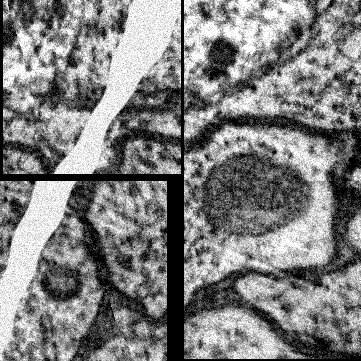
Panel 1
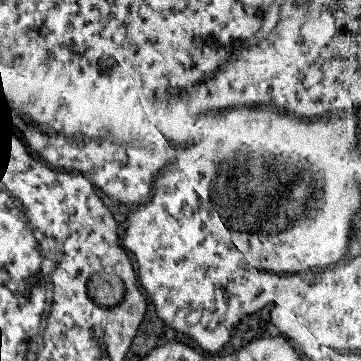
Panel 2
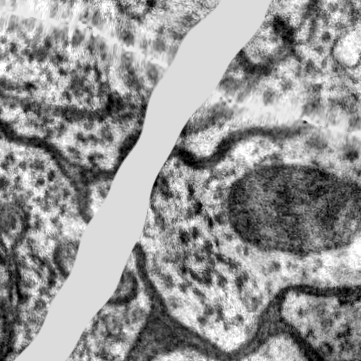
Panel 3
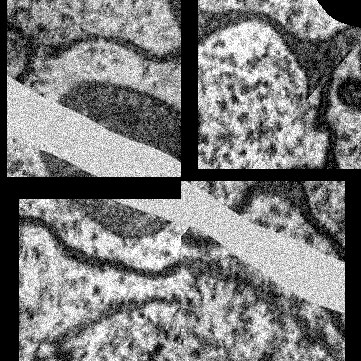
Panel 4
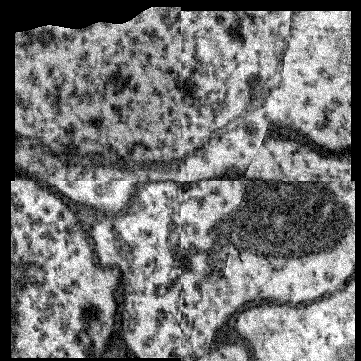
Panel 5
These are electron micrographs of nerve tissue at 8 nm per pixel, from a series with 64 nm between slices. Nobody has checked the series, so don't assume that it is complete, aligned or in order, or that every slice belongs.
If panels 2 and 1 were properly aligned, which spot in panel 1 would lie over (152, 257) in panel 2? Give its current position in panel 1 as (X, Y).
(111, 232)

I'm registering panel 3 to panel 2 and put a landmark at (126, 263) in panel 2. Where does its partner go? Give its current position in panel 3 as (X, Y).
(136, 258)

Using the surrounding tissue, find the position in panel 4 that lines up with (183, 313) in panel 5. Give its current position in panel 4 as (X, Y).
(233, 84)

